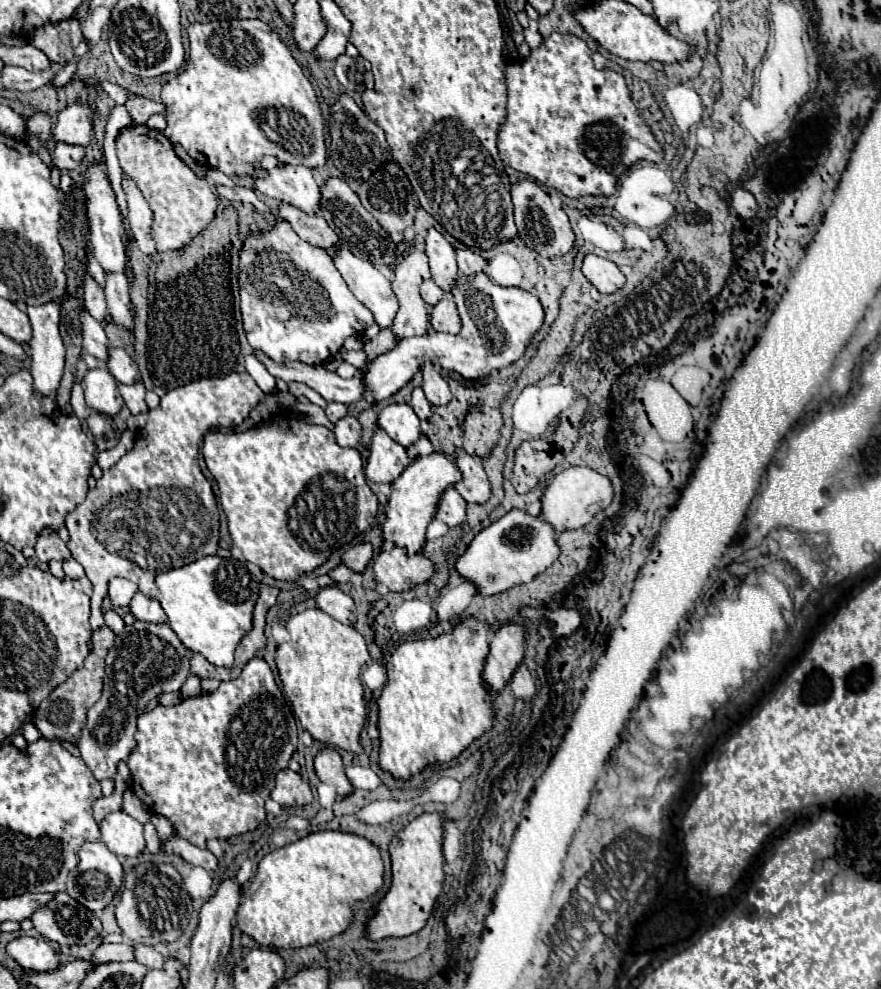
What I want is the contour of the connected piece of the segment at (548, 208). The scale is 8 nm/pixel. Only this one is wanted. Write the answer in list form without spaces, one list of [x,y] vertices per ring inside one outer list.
[[[521,179],[511,187],[513,207],[515,207],[515,223],[519,229],[519,237],[531,249],[535,249],[541,257],[561,257],[575,245],[575,235],[571,231],[571,223],[563,209],[551,203],[551,197],[531,179]]]

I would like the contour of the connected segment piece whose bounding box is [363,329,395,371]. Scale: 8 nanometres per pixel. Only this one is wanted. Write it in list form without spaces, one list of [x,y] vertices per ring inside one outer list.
[[[387,329],[387,331],[379,331],[379,335],[377,337],[373,337],[367,345],[365,345],[365,355],[367,355],[367,361],[365,361],[365,365],[363,365],[363,371],[367,369],[367,363],[371,363],[371,359],[375,359],[375,357],[379,357],[379,355],[383,355],[383,353],[387,353],[387,351],[391,351],[395,347],[395,337],[393,337],[393,333]]]

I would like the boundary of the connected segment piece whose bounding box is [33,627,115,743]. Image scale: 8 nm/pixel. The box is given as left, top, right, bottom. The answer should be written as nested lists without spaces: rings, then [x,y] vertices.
[[[101,627],[99,631],[93,631],[93,651],[87,655],[81,669],[77,669],[65,683],[61,683],[47,699],[41,701],[33,715],[35,727],[41,731],[45,739],[59,739],[67,743],[77,743],[83,723],[87,721],[87,709],[99,699],[101,687],[103,687],[103,671],[105,671],[105,655],[115,641],[115,633],[109,627]]]

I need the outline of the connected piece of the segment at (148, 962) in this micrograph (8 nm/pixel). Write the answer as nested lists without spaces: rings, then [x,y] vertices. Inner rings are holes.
[[[137,945],[135,959],[137,959],[139,963],[143,963],[147,969],[159,969],[159,967],[163,965],[163,961],[165,961],[155,949],[151,949],[151,947],[147,947],[147,945]]]

